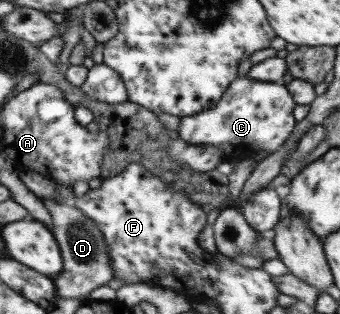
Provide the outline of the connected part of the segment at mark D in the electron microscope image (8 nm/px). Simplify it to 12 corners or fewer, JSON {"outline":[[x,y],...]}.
{"outline":[[41,198],[62,267],[57,298],[112,279],[102,234],[71,203]]}

